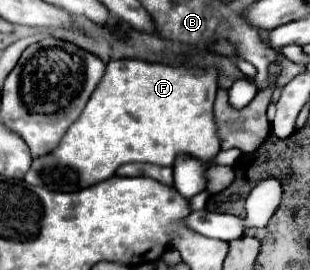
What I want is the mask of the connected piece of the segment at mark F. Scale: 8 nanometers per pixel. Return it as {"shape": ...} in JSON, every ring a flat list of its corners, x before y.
{"shape":[[114,60,106,66,106,72,92,92,80,118,68,128,60,144,52,154,34,158,32,168,26,172,24,180,32,186,44,186,54,192,76,192,98,184,118,170,118,166,132,162,174,166,176,156,186,154,200,162,212,162,220,152,220,142,216,136,216,124,212,116,212,104,218,90,216,72,196,70,196,68,174,68,164,64,150,64,142,60]]}

